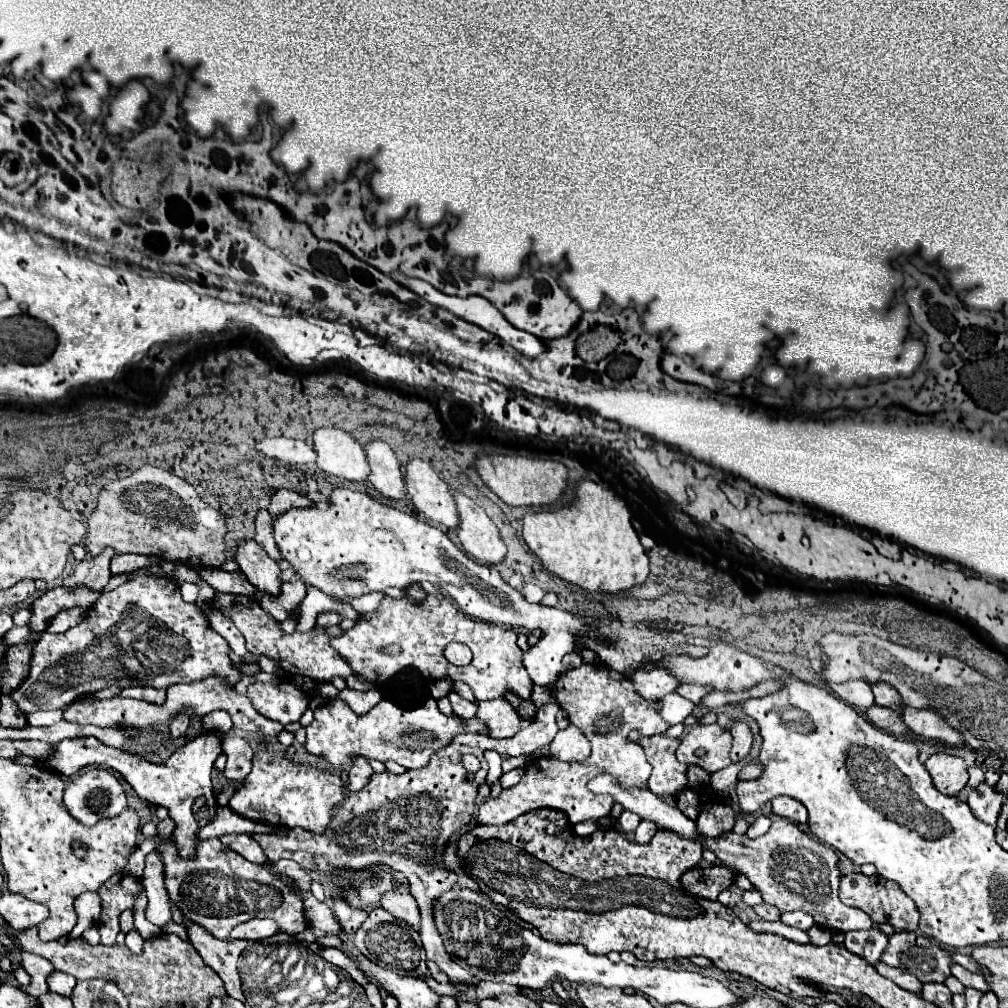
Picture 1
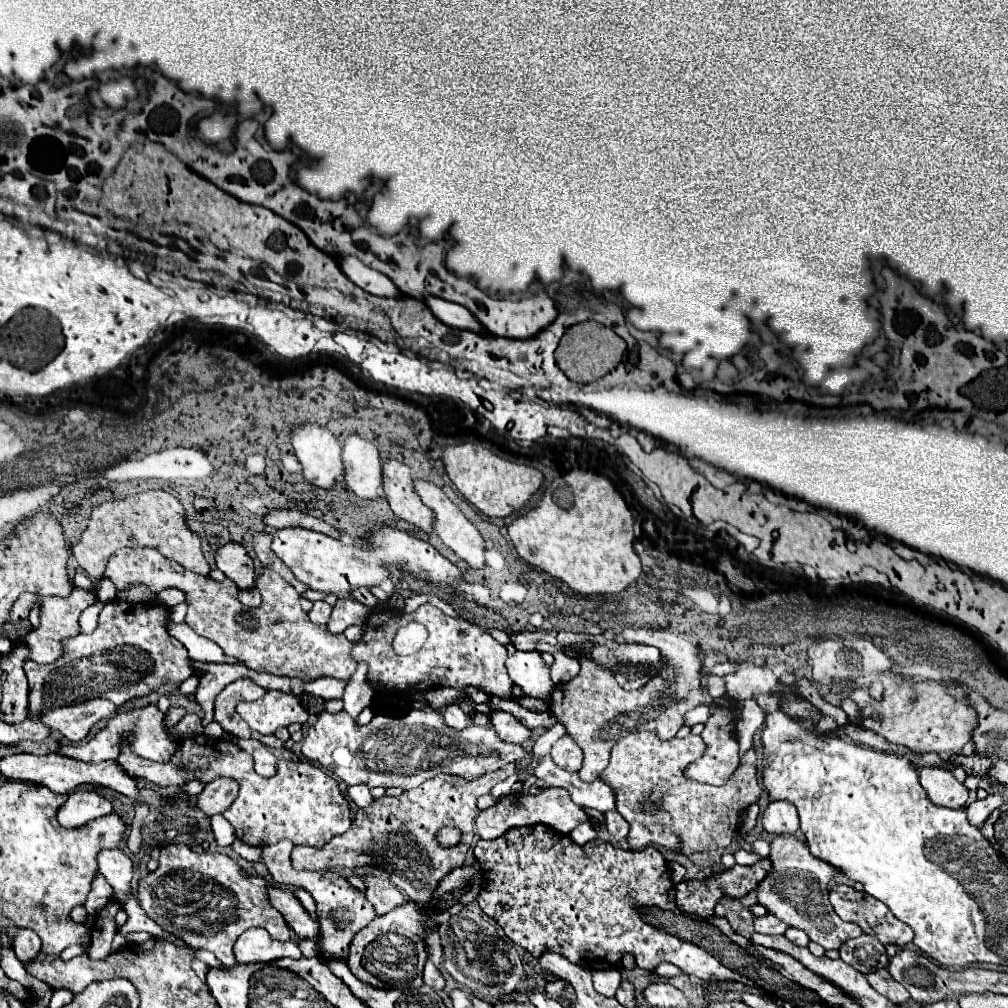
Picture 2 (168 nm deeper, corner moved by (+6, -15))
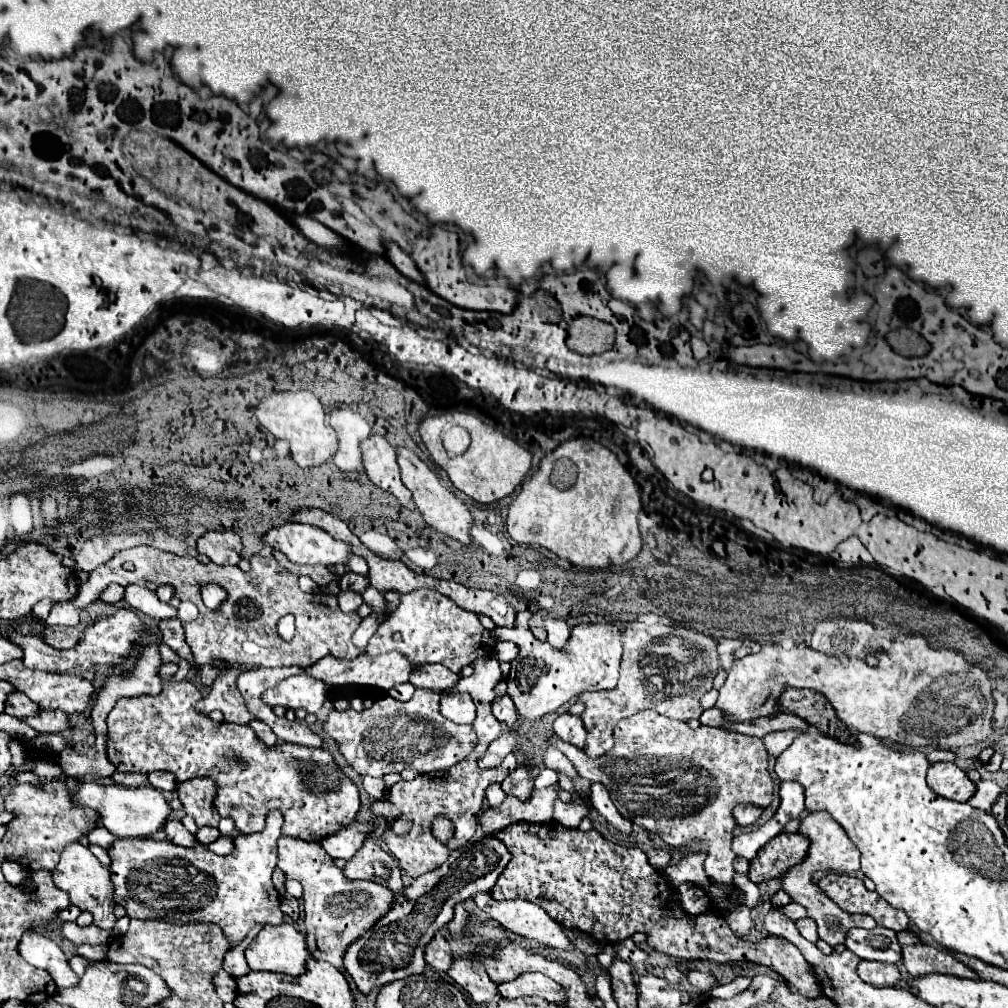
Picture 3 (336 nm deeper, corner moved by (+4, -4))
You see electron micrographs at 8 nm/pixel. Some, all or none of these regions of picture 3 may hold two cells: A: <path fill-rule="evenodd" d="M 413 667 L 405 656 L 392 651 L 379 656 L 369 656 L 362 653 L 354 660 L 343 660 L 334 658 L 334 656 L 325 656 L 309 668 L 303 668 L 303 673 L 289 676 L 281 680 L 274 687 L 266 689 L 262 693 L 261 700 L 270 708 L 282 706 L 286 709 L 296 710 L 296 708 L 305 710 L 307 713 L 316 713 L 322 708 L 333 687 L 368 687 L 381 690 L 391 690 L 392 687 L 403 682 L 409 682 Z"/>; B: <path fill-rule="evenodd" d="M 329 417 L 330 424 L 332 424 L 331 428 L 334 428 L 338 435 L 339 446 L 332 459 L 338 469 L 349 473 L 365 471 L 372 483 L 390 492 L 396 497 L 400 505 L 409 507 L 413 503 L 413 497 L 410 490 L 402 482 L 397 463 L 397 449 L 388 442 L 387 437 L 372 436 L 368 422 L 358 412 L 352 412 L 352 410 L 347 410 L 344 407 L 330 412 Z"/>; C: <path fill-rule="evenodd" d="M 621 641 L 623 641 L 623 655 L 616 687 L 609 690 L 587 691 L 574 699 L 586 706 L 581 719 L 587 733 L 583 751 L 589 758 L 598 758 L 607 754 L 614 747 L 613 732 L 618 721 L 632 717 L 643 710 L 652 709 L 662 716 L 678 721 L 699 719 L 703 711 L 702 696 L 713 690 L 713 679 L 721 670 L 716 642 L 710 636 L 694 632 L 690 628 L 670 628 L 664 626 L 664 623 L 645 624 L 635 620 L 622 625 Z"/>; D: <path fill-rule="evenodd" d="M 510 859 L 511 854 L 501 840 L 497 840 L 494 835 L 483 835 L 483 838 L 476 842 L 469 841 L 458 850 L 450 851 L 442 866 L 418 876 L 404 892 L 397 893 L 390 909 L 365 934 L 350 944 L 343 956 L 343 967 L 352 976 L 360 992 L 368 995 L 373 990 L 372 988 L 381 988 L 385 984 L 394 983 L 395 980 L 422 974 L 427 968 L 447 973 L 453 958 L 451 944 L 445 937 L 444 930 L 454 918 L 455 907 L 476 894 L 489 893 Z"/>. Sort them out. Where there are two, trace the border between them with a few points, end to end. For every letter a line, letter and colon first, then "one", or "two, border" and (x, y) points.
A: two, border (303, 673), (316, 677), (330, 688)
B: two, border (372, 436), (367, 437), (360, 444), (363, 470)
C: one
D: two, border (443, 932), (439, 931), (425, 946), (424, 959), (428, 967)

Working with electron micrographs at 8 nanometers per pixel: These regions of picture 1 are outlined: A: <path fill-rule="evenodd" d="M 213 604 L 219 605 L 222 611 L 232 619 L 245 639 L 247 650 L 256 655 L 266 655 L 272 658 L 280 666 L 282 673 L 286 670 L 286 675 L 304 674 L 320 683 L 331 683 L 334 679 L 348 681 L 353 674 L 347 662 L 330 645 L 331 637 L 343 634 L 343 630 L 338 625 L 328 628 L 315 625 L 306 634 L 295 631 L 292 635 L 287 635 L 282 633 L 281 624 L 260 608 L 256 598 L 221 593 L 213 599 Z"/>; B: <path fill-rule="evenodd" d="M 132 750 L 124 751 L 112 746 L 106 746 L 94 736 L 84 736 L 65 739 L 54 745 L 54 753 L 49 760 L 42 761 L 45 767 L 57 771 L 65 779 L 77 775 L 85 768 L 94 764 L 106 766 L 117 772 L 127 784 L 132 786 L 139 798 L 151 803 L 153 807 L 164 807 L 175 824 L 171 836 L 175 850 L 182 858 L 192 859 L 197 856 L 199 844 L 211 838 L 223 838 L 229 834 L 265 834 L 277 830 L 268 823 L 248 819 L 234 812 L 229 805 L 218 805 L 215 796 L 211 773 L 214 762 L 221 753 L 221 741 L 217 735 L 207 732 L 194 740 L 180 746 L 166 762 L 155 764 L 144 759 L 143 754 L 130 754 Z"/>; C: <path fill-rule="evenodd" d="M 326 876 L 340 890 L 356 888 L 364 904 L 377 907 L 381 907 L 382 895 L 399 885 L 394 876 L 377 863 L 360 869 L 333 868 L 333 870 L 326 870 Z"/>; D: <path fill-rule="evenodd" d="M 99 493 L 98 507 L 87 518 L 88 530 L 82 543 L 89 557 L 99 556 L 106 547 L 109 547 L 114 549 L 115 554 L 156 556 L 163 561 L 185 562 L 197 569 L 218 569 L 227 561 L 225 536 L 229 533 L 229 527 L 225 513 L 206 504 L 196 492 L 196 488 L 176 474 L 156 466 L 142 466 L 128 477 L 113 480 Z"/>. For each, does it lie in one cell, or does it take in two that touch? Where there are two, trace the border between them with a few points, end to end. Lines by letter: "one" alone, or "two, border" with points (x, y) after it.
A: one
B: one
C: one
D: one

